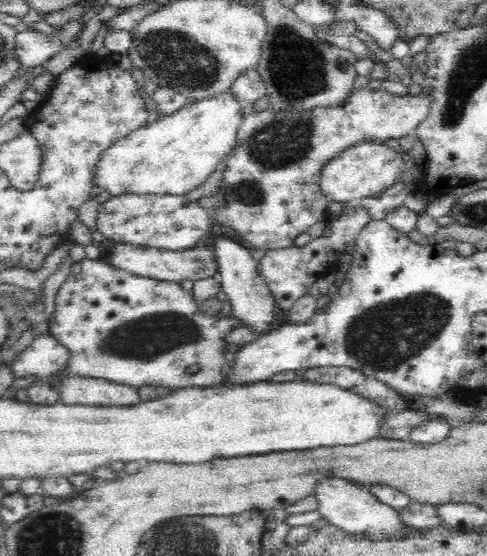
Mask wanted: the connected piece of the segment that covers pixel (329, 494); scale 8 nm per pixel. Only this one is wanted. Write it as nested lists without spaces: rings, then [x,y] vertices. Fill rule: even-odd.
[[[322,475],[314,485],[314,494],[318,501],[317,509],[321,517],[347,533],[364,533],[373,540],[389,539],[402,529],[405,524],[399,521],[397,511],[382,504],[371,492],[360,483],[336,475]]]

